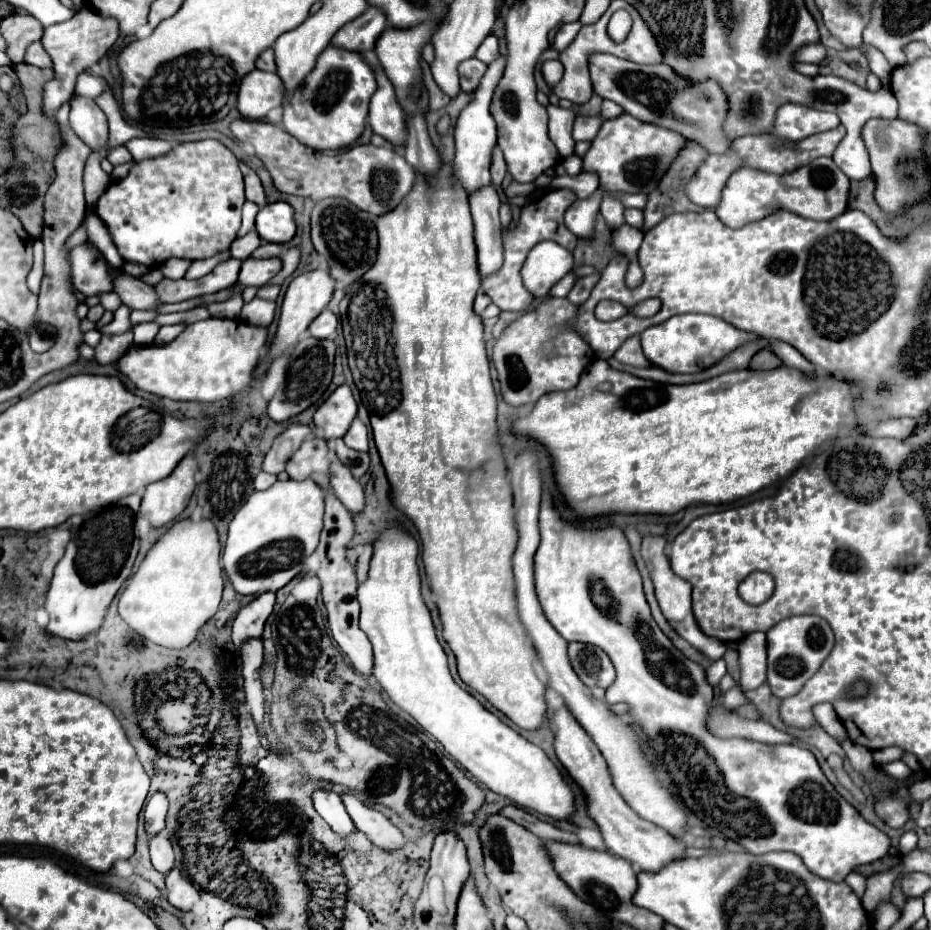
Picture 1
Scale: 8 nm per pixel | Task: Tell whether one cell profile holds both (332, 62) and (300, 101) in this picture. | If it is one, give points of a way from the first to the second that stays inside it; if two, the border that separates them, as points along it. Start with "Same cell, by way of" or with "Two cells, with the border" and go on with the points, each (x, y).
Same cell, by way of (313, 85)

